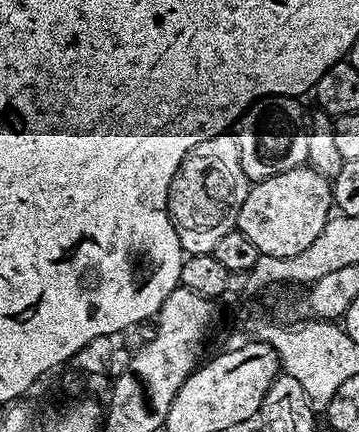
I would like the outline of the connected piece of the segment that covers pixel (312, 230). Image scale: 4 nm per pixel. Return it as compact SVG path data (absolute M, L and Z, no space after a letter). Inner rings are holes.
M305 165L292 168L288 172L280 172L276 176L266 178L263 182L254 182L238 213L236 228L248 240L252 240L252 244L256 244L259 254L286 258L304 252L316 236L320 234L331 217L331 179L320 176L315 170L310 169L309 165Z

